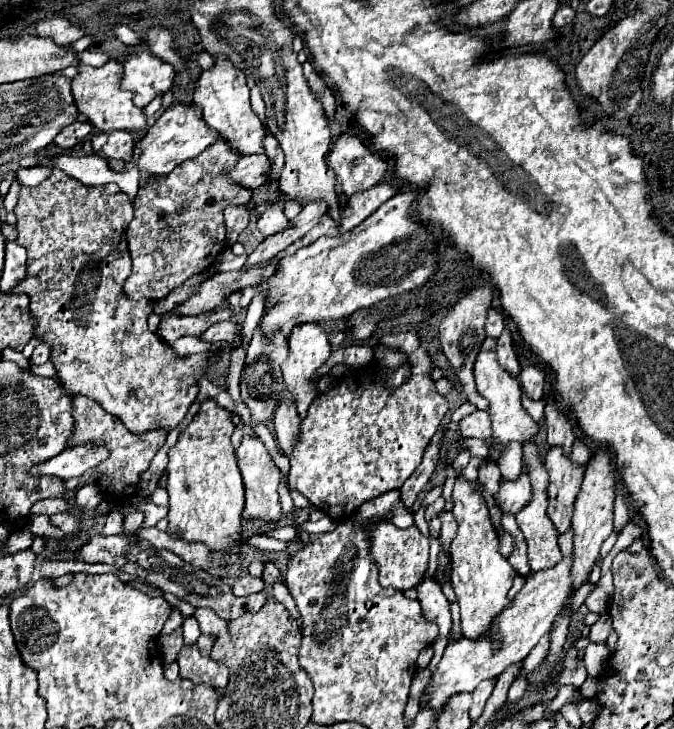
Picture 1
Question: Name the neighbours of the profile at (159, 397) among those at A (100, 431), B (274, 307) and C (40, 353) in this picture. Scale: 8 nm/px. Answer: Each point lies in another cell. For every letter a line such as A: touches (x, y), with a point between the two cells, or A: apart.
A: touches (118, 417)
B: apart
C: touches (49, 347)

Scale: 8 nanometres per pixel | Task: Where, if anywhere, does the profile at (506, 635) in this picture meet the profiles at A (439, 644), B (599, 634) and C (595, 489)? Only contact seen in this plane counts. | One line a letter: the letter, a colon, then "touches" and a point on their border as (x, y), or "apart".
A: touches (440, 659)
B: apart
C: touches (570, 576)

